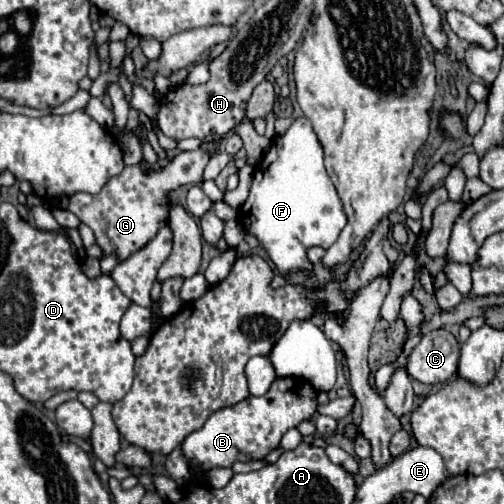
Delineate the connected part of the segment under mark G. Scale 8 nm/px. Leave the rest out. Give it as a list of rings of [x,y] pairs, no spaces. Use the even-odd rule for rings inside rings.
[[[192,150],[178,152],[174,158],[168,160],[166,168],[146,170],[142,168],[142,164],[124,166],[124,170],[112,176],[98,194],[72,194],[68,210],[74,212],[80,222],[88,224],[94,230],[96,244],[102,248],[102,258],[116,254],[118,262],[122,262],[140,248],[144,248],[156,236],[156,232],[168,224],[170,192],[186,184],[200,184],[208,160],[210,154],[202,150]]]

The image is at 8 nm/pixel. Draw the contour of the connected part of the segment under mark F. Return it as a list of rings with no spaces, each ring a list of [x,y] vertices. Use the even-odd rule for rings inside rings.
[[[306,116],[294,120],[294,124],[286,130],[284,136],[274,138],[266,156],[254,166],[250,194],[238,210],[238,220],[246,232],[250,232],[258,238],[260,246],[266,250],[266,254],[270,256],[270,260],[274,262],[278,272],[284,276],[300,270],[312,271],[313,266],[310,265],[310,260],[306,256],[306,250],[312,246],[330,248],[336,242],[340,230],[346,224],[346,216],[340,208],[340,198],[336,196],[336,188],[326,174],[322,148],[318,144],[312,124]]]

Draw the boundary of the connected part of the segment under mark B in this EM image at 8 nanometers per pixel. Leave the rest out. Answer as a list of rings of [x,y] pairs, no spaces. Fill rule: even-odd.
[[[278,378],[264,396],[248,396],[240,404],[220,408],[206,424],[192,432],[182,442],[182,450],[190,464],[198,464],[204,470],[224,466],[230,468],[236,460],[260,460],[272,452],[286,430],[296,428],[302,420],[310,420],[316,412],[316,390],[304,378]]]

